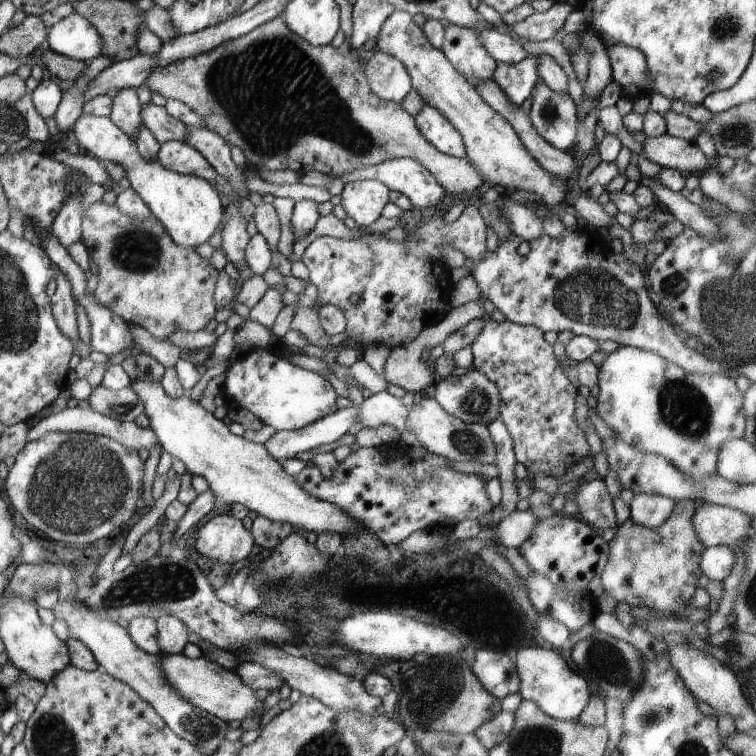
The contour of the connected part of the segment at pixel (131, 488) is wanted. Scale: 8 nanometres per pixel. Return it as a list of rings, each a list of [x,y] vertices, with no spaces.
[[[48,433],[45,437],[28,441],[24,448],[15,456],[14,464],[6,478],[5,488],[6,494],[10,499],[10,504],[18,510],[24,517],[28,524],[32,525],[34,530],[38,530],[40,534],[52,540],[64,540],[66,544],[74,544],[74,546],[84,546],[84,544],[92,544],[96,540],[104,539],[110,534],[110,530],[116,530],[120,526],[124,526],[136,510],[136,498],[141,497],[140,490],[142,490],[142,474],[144,474],[144,463],[138,458],[138,451],[124,446],[122,443],[116,442],[114,439],[108,438],[104,435],[95,435],[88,433]]]

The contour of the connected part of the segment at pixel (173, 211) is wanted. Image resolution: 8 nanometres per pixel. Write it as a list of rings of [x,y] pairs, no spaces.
[[[80,115],[73,124],[74,134],[78,139],[78,145],[82,146],[88,154],[95,156],[95,159],[110,160],[119,164],[124,169],[125,177],[130,182],[130,188],[134,189],[140,198],[149,206],[150,212],[165,226],[168,233],[179,245],[186,248],[193,248],[208,242],[216,230],[222,229],[221,218],[225,216],[226,205],[217,189],[207,180],[194,175],[183,175],[164,166],[159,159],[147,159],[143,157],[134,138],[126,131],[123,131],[110,117],[98,117],[92,115]]]

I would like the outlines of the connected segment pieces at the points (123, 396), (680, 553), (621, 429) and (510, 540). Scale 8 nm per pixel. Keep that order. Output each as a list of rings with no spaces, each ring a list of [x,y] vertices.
[[[101,384],[92,388],[89,407],[117,421],[134,421],[143,412],[143,405],[130,387],[115,391]]]
[[[681,500],[676,503],[674,514],[660,527],[648,528],[635,523],[631,518],[617,526],[617,532],[609,543],[609,560],[602,573],[602,582],[606,592],[616,598],[617,602],[626,602],[628,606],[648,606],[655,614],[658,610],[676,612],[689,604],[703,574],[700,557],[706,547],[700,542],[692,524],[695,502]]]
[[[621,345],[598,367],[597,414],[638,450],[667,458],[690,478],[717,474],[719,451],[726,441],[742,439],[748,418],[734,378],[690,373],[654,351]]]
[[[516,510],[505,516],[495,528],[495,538],[504,546],[517,548],[532,534],[539,521],[532,512]]]

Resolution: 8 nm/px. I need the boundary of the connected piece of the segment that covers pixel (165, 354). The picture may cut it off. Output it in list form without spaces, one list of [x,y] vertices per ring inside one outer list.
[[[130,325],[133,343],[141,346],[144,353],[157,359],[164,367],[173,368],[181,359],[181,349],[170,341],[155,339],[148,330],[138,325]]]

